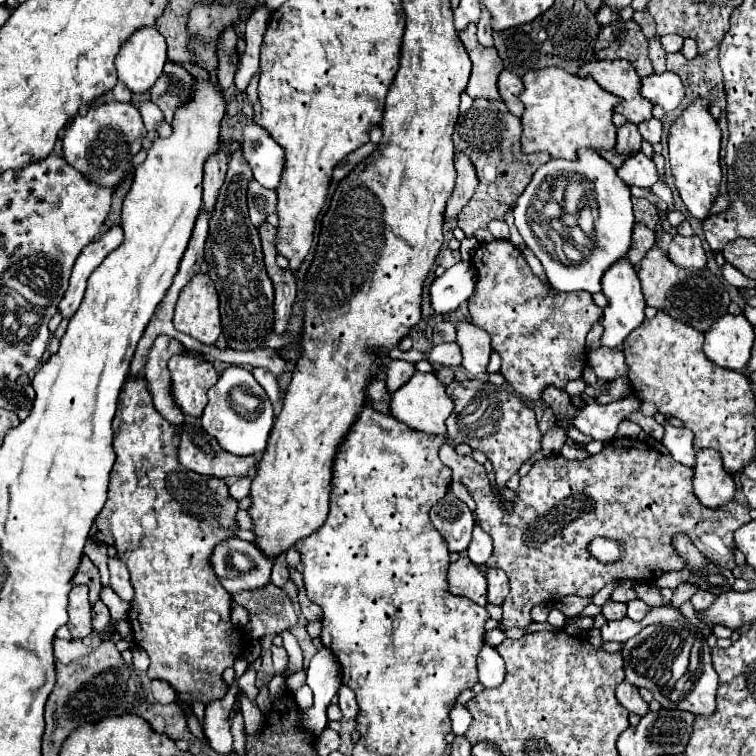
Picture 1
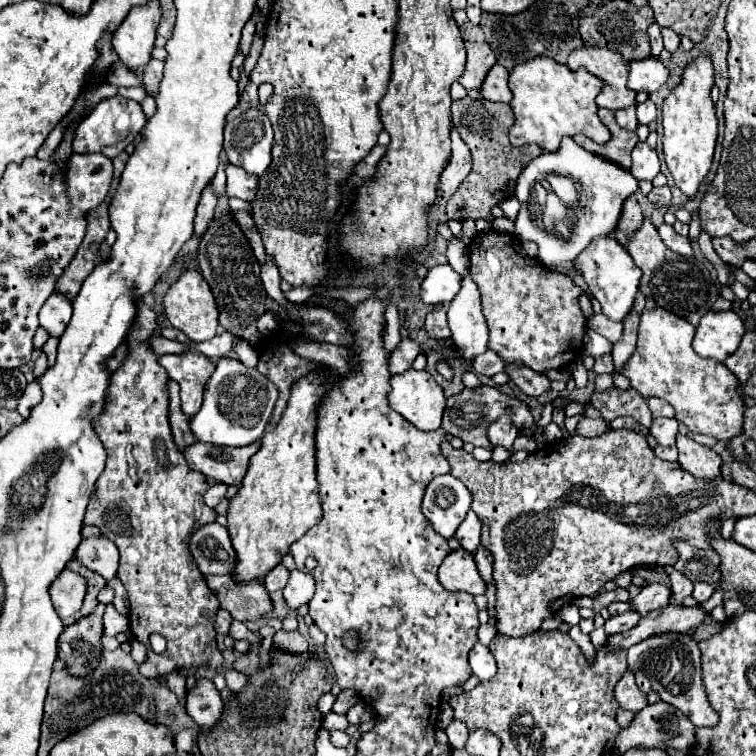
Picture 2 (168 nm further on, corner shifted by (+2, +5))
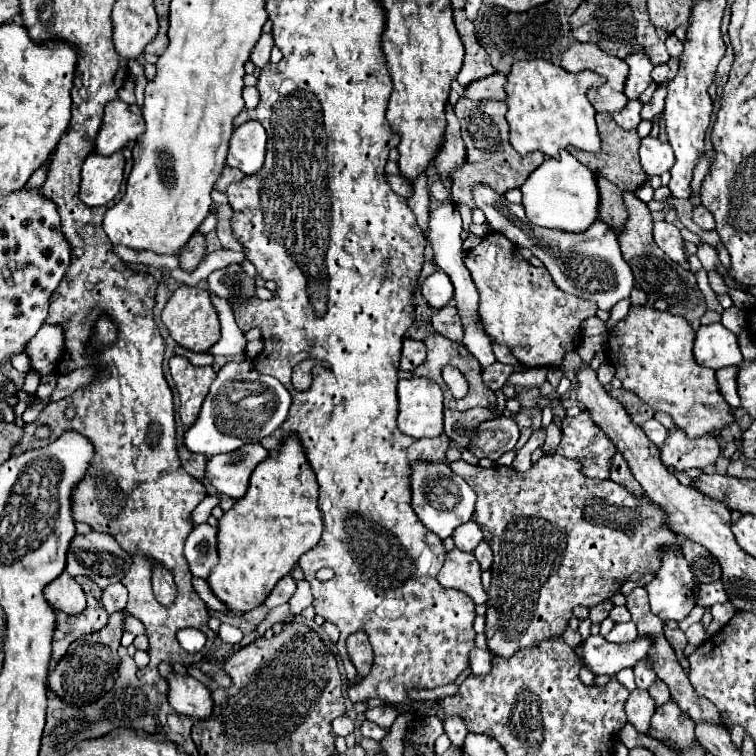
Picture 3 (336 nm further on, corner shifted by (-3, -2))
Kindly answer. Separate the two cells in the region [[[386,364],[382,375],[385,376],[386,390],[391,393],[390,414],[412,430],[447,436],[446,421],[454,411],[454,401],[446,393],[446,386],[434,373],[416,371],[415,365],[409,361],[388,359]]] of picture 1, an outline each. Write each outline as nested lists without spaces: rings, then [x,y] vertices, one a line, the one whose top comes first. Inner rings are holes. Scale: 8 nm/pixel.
[[[388,359],[386,364],[387,367],[382,371],[382,375],[385,376],[386,390],[391,394],[407,383],[416,371],[415,365],[405,360]]]
[[[415,371],[412,378],[391,394],[390,414],[412,430],[428,435],[447,436],[446,421],[454,411],[454,401],[446,393],[446,386],[434,373]]]

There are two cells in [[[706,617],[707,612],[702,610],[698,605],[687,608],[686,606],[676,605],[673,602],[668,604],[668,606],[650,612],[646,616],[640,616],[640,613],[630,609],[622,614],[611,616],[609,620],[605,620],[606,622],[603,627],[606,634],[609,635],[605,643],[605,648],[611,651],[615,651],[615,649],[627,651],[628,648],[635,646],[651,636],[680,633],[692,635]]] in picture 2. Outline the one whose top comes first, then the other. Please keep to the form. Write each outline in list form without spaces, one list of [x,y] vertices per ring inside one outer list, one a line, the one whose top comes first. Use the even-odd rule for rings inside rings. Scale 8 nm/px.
[[[671,602],[668,606],[658,608],[646,616],[642,616],[634,628],[609,635],[605,648],[611,651],[615,651],[615,649],[627,651],[628,648],[651,636],[680,633],[692,635],[706,617],[707,612],[698,605],[687,608]]]
[[[630,609],[622,614],[611,616],[609,620],[605,620],[603,627],[607,635],[615,635],[634,628],[639,623],[640,618],[642,618],[640,613]]]

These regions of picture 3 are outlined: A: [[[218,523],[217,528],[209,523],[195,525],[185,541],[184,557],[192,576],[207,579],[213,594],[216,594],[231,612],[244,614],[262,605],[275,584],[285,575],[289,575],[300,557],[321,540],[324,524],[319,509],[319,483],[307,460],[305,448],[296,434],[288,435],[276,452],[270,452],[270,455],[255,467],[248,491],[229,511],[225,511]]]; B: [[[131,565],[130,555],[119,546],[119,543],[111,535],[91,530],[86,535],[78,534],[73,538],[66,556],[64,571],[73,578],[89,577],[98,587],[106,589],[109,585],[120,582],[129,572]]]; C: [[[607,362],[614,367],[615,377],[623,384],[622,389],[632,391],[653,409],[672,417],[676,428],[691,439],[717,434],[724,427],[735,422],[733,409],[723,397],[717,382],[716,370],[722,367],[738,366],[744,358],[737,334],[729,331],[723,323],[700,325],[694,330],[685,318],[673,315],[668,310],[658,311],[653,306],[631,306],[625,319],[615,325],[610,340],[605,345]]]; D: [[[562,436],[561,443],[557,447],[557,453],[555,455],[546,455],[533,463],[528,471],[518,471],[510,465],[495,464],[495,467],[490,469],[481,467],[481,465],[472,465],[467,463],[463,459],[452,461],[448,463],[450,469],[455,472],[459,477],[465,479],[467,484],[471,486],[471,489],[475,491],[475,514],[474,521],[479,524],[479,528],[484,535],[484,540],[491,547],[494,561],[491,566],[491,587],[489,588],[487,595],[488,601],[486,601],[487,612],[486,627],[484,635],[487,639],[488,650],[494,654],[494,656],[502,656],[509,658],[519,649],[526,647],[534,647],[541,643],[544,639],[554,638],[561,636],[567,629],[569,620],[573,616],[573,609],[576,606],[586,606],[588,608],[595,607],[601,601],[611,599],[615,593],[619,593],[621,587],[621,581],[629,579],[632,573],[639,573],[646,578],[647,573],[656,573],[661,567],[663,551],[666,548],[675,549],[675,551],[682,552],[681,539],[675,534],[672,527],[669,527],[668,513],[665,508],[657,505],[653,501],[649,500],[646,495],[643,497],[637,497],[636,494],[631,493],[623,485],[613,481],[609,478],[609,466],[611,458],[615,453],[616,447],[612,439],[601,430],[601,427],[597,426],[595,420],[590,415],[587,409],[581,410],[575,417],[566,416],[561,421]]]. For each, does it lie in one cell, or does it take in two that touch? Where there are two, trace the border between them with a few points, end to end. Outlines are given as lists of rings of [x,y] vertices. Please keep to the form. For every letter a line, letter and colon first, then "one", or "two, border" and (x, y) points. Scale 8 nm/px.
A: two, border (216, 528), (218, 562), (208, 574), (207, 579)
B: one
C: two, border (696, 330), (692, 344), (692, 355), (703, 366), (715, 370)
D: two, border (556, 454), (578, 458), (583, 464), (581, 469), (588, 476), (608, 478)

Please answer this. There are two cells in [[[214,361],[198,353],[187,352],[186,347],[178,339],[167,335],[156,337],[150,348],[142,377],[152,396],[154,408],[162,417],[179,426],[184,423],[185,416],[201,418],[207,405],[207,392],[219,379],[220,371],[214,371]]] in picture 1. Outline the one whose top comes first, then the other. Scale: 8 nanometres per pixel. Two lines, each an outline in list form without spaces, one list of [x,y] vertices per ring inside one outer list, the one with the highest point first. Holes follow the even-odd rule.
[[[160,335],[156,337],[152,348],[150,348],[142,374],[143,379],[146,381],[147,389],[152,396],[154,408],[160,412],[166,421],[169,421],[174,426],[182,425],[185,415],[174,404],[171,395],[171,377],[167,369],[167,363],[170,357],[186,352],[186,347],[178,339]]]
[[[183,353],[170,357],[167,369],[171,377],[171,395],[174,404],[182,410],[185,416],[201,418],[207,405],[207,392],[219,379],[220,371],[214,371],[214,361],[198,353]]]

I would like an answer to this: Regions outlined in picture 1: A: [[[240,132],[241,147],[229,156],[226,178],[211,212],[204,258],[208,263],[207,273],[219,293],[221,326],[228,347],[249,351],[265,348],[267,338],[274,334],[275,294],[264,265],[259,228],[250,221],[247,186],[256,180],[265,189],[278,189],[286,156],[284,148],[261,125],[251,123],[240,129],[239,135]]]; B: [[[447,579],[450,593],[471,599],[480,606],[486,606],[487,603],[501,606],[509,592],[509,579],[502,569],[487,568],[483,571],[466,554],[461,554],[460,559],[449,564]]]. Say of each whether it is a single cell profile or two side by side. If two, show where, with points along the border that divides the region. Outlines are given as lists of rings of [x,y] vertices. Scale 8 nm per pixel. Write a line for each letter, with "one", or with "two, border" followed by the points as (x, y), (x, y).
A: two, border (241, 147), (242, 155), (250, 167), (253, 179)
B: two, border (484, 571), (486, 587), (487, 602)

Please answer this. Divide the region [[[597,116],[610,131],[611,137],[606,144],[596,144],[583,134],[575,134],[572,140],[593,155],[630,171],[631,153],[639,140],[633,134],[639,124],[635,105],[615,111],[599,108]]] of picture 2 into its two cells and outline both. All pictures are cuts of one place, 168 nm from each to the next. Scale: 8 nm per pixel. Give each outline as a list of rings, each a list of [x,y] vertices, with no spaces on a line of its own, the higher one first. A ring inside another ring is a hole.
[[[635,105],[622,108],[621,110],[615,110],[614,119],[622,128],[626,128],[632,133],[637,129],[639,124]]]
[[[599,108],[597,116],[610,131],[611,137],[606,144],[596,144],[583,134],[575,134],[575,136],[572,136],[572,140],[582,146],[584,150],[592,152],[593,155],[600,156],[601,159],[608,160],[608,162],[620,165],[621,168],[630,171],[632,164],[631,153],[639,140],[638,137],[616,123],[614,111]]]

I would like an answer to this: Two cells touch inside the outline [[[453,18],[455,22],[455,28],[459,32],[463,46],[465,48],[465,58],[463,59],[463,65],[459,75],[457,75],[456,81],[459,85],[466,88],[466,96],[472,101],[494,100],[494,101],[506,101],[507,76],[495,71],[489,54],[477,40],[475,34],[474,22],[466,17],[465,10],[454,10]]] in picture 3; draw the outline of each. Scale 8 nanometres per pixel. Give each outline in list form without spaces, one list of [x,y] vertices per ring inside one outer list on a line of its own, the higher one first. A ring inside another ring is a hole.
[[[454,10],[453,18],[465,48],[465,58],[456,81],[466,88],[479,79],[493,75],[496,71],[489,59],[489,54],[477,40],[474,22],[466,17],[465,10]]]
[[[494,73],[466,87],[466,96],[472,101],[494,100],[506,101],[507,76],[502,73]]]

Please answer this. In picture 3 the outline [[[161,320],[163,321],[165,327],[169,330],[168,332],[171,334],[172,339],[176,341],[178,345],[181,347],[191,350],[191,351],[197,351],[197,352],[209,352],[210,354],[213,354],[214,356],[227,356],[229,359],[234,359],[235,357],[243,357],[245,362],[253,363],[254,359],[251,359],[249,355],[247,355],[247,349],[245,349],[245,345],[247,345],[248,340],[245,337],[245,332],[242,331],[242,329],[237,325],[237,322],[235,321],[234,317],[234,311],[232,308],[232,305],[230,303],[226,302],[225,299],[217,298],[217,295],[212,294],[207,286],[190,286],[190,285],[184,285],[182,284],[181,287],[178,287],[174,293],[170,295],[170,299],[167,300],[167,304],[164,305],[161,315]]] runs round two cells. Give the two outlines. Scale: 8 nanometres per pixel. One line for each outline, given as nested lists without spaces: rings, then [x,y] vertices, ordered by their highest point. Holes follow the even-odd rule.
[[[182,284],[170,295],[161,315],[165,327],[172,339],[181,347],[197,352],[208,352],[220,339],[219,315],[215,310],[207,286],[190,286]]]
[[[212,293],[210,297],[219,315],[220,339],[208,352],[214,356],[227,356],[229,359],[243,357],[245,362],[253,363],[254,359],[247,355],[247,349],[245,349],[248,340],[245,337],[245,332],[235,321],[232,305]]]

